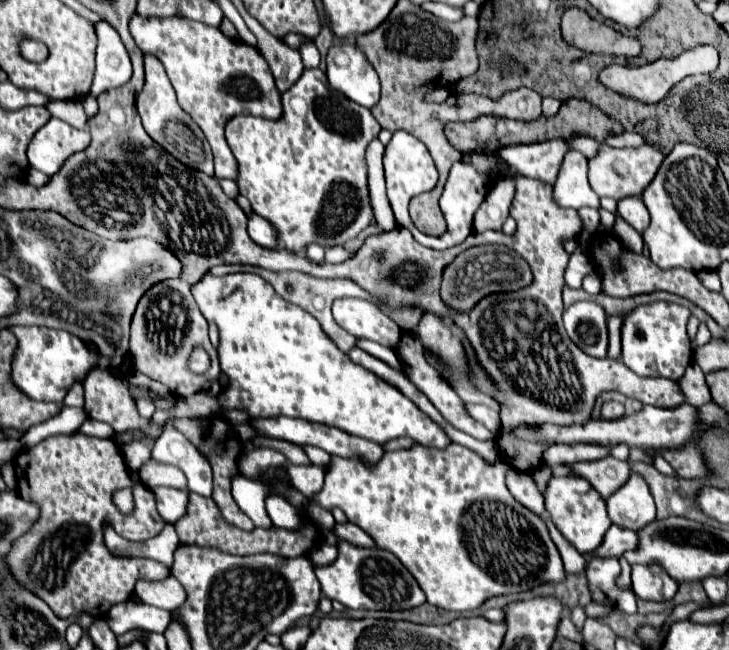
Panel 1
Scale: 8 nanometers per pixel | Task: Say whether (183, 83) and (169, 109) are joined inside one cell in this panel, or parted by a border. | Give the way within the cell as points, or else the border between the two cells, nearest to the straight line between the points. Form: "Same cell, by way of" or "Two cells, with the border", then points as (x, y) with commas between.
Two cells, with the border (144, 53), (155, 55), (163, 63), (167, 76), (175, 89), (179, 106), (191, 116), (203, 131), (214, 156), (214, 175)

